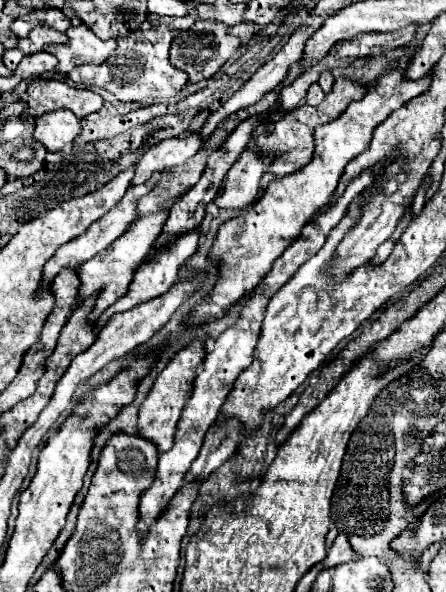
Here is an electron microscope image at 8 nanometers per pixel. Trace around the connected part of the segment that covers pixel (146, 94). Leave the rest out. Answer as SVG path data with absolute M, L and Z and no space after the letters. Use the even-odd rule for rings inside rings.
M192 16L166 18L166 22L164 20L160 22L160 18L156 18L154 22L144 24L140 30L124 38L118 38L116 40L118 48L114 50L114 54L104 64L92 66L90 68L92 76L84 78L84 82L112 92L120 102L146 102L146 100L176 96L188 84L188 76L184 76L184 72L180 72L178 68L170 66L168 50L174 36L178 32L188 30L192 24L194 24ZM156 62L162 62L162 64L156 64Z

